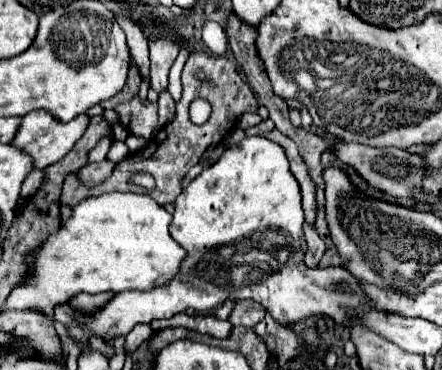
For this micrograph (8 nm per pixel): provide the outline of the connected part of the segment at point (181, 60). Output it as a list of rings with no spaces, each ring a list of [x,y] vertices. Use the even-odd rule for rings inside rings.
[[[181,48],[179,56],[175,58],[175,64],[173,64],[171,72],[169,72],[169,92],[171,92],[171,96],[173,96],[175,102],[179,102],[179,98],[181,98],[181,70],[185,66],[187,56],[189,56],[189,50]]]

